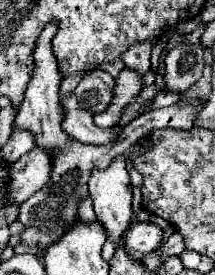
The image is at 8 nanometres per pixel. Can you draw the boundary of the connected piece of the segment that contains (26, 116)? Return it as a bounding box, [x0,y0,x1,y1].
[16,24,198,254]

